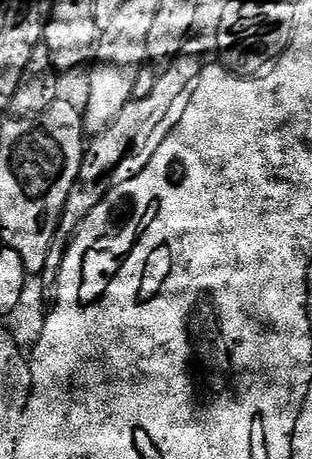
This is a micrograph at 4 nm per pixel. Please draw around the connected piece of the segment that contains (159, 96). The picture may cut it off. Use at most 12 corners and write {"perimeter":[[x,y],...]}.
{"perimeter":[[167,63],[84,151],[42,281],[55,287],[77,230],[174,132],[200,78]]}

